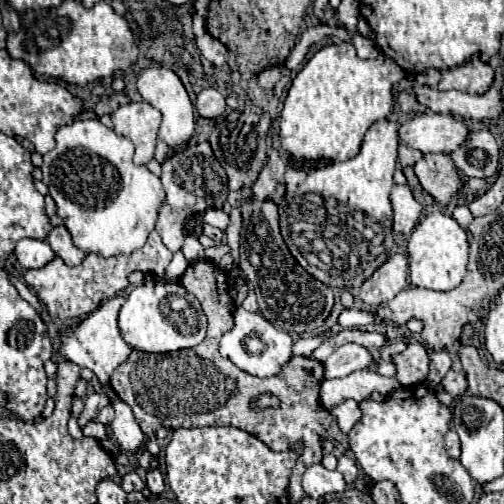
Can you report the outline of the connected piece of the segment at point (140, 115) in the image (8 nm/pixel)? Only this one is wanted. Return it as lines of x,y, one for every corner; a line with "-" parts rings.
145,101
127,103
127,105
121,105
111,115
111,121
115,125
117,135
133,141
133,145
135,145
133,163
147,165
155,153
157,131
161,125
161,113

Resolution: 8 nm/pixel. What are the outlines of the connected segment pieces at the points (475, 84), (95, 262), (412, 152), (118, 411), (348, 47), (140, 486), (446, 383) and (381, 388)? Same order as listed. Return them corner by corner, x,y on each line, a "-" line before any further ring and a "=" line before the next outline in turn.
473,57
471,61
459,67
441,71
439,89
441,91
457,89
457,91
465,91
471,95
483,95
485,91
489,91
491,83
493,83
493,69
481,59
=
153,231
147,239
147,243
133,251
131,255
117,255
117,257
109,257
103,259
95,253
89,253
81,265
77,267
69,267
63,263
61,257
55,257
51,263
47,263
41,269
29,269
23,273
23,279
29,287
33,287
33,291
37,293
37,297
43,301
45,311
51,317
59,317
61,321
67,319
75,319
75,317
85,317
91,311
95,311
103,301
119,295
121,291
125,291
125,287
129,285
127,275
133,271
143,271
143,273
157,273
163,275
169,261
171,261
173,253
163,245
161,237
157,231
=
401,145
401,147
399,147
399,163
401,163
401,167
415,165
421,157
423,157
423,153
417,151
417,149
411,149
411,147
407,147
407,145
=
117,397
115,403
113,403
113,407
115,407
115,419
111,423
111,433
113,433
115,441
119,443
119,447
125,453
133,453
133,451
137,451
143,445
145,435
139,429
137,421
133,417
131,407
125,401
121,401
=
343,41
341,45
329,45
319,49
305,67
295,75
283,111
279,119
281,147
295,159
333,159
347,161
359,153
365,131
379,119
391,115
393,109
392,84
407,77
406,72
391,58
381,53
377,59
359,59
353,43
=
131,471
131,473
127,473
127,475
123,477
123,491
125,491
125,493
143,491
143,489
145,489
145,481
143,481
135,471
=
449,369
447,375
441,379
441,385
443,385
443,389
445,389
449,395
461,397
461,395
467,391
467,379
465,379
465,373
463,373
463,371
=
355,371
353,375
347,375
343,379
327,379
321,385
321,401
325,409
333,409
337,405
341,405
347,399
369,399
371,393
381,393
383,397
401,389
403,385
397,383
397,379
391,377
383,377
375,371

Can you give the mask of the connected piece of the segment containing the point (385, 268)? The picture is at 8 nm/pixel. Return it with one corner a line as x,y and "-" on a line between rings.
397,253
391,255
363,285
361,285
361,301
369,307
375,309
377,305
383,305
391,301
397,293
401,293
407,287
407,273
409,273
409,263
407,257

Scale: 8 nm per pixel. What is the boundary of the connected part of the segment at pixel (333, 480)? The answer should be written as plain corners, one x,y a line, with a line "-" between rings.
311,465
303,473
303,491
313,497
325,497
329,493
343,493
347,489
347,483
339,471
329,471
323,465

